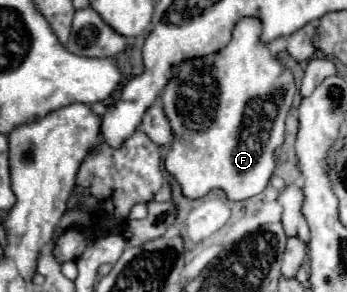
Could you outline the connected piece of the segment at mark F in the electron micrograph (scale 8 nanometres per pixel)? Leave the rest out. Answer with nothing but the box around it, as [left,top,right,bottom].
[160,18,296,200]

